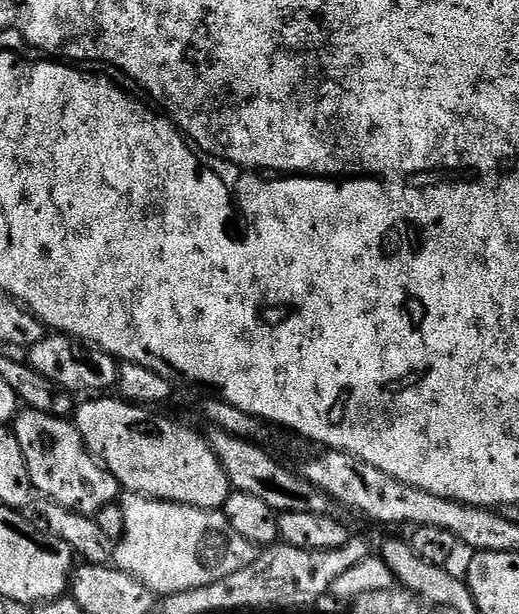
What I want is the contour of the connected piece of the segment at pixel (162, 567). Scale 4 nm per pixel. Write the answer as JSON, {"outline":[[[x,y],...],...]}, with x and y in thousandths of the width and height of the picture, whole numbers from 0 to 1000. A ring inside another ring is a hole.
{"outline":[[[243,801],[231,819],[239,831],[239,871],[225,881],[218,917],[235,932],[260,938],[299,967],[328,971],[333,964],[370,961],[430,945],[455,928],[470,928],[470,922],[497,907],[499,894],[447,863],[447,850],[439,850],[434,832],[372,827],[360,821],[333,821],[328,814],[293,814],[266,801]]]}

